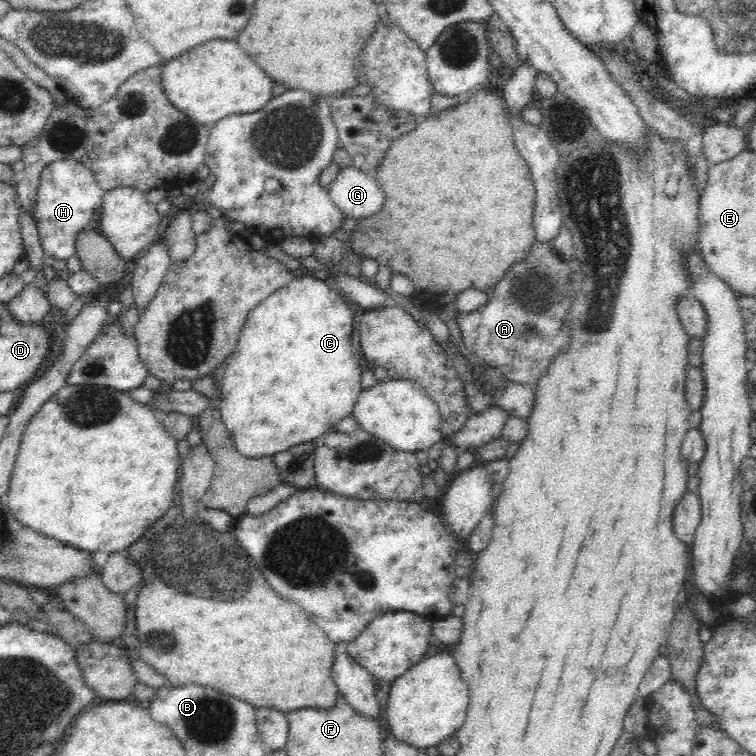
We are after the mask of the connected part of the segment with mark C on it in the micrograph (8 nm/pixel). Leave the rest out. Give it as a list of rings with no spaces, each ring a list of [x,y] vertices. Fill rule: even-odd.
[[[296,273],[290,282],[275,290],[268,298],[265,298],[248,313],[244,328],[240,333],[239,342],[227,358],[226,370],[221,380],[221,388],[217,399],[217,406],[221,413],[221,419],[225,424],[228,434],[235,442],[235,447],[240,454],[247,457],[272,456],[277,452],[286,450],[289,446],[300,444],[300,442],[313,441],[322,433],[328,432],[332,426],[340,422],[341,418],[351,414],[354,401],[363,389],[361,383],[361,369],[354,355],[354,342],[352,342],[352,330],[354,330],[355,316],[350,309],[350,305],[344,296],[336,289],[330,288],[328,284],[319,279],[314,279],[311,275]]]

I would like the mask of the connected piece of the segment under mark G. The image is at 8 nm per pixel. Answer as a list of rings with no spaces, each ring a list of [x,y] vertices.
[[[354,165],[338,171],[327,193],[334,206],[353,219],[374,214],[384,204],[384,194],[374,177],[364,174]]]

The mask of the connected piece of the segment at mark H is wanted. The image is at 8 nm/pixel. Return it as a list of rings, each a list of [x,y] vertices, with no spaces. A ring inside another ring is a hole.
[[[72,159],[49,162],[40,174],[40,184],[36,192],[35,213],[32,214],[44,254],[53,260],[67,261],[75,255],[75,236],[80,229],[93,224],[94,213],[103,204],[105,190],[94,178],[94,173],[80,161]]]

